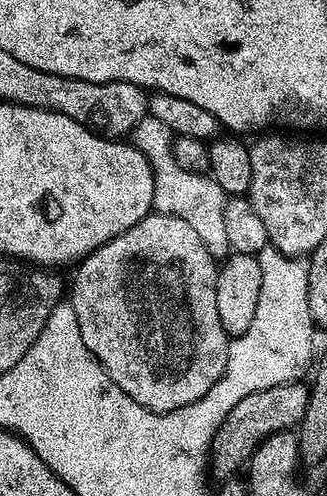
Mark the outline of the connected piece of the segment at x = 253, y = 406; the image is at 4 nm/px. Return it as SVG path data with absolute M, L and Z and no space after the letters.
M304 381L284 382L275 388L263 388L259 392L251 392L251 396L243 396L231 412L227 412L227 420L215 432L211 447L211 470L218 474L218 479L232 478L237 470L248 463L249 458L257 450L257 445L273 434L283 430L300 427L303 416L307 412L310 387Z

